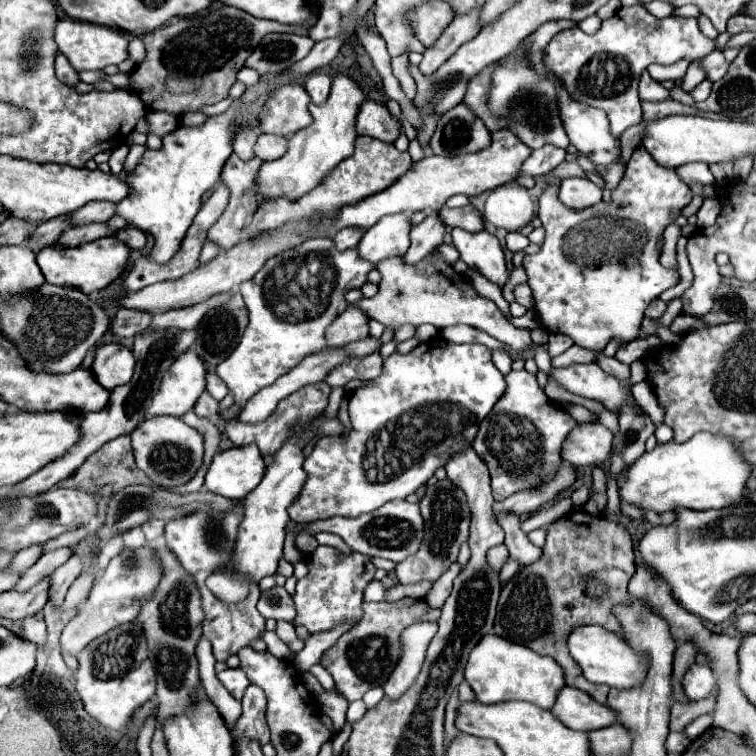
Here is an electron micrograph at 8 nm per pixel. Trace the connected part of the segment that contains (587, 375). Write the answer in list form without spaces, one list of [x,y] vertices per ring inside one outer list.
[[[573,364],[557,370],[553,368],[551,376],[569,392],[597,400],[611,412],[619,412],[625,400],[633,402],[627,388],[621,388],[621,382],[613,380],[613,376],[603,372],[597,364]]]

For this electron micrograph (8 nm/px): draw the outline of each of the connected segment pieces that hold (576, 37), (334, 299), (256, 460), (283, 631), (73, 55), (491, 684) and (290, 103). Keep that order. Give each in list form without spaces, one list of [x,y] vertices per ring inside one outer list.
[[[643,6],[621,8],[609,20],[603,20],[595,34],[585,34],[581,28],[569,28],[553,36],[545,48],[543,64],[553,70],[569,96],[577,102],[599,108],[609,118],[609,128],[619,138],[627,128],[639,124],[641,104],[637,84],[641,72],[649,64],[675,64],[679,60],[699,60],[715,50],[715,40],[701,34],[695,18],[655,18]]]
[[[319,238],[319,240],[307,240],[297,248],[281,252],[273,260],[269,260],[261,268],[261,272],[257,272],[251,280],[241,284],[239,290],[243,294],[251,320],[239,346],[231,352],[227,360],[223,360],[217,366],[217,374],[231,390],[235,406],[243,408],[251,396],[255,396],[261,388],[271,386],[277,378],[295,368],[305,356],[327,348],[325,328],[347,308],[345,294],[351,288],[361,288],[367,282],[367,274],[371,268],[373,268],[371,264],[365,264],[365,260],[357,256],[357,250],[337,252],[337,248],[333,248],[331,238]]]
[[[257,444],[219,452],[205,476],[205,488],[213,494],[243,500],[263,478],[265,462]]]
[[[279,620],[277,622],[277,628],[275,628],[277,636],[293,650],[293,652],[299,652],[303,648],[303,642],[297,638],[295,634],[295,626],[291,622],[285,622],[285,620]]]
[[[59,20],[55,24],[55,42],[57,48],[69,58],[69,62],[73,64],[73,68],[77,72],[81,70],[103,70],[109,64],[121,64],[127,56],[127,36],[119,30],[113,28],[105,28],[105,26],[97,26],[91,22],[81,22],[81,20]]]
[[[495,634],[481,638],[481,642],[469,654],[465,680],[469,682],[481,704],[525,700],[545,710],[553,708],[557,692],[565,686],[563,668],[551,656],[541,656],[521,644],[513,644]]]
[[[287,84],[275,90],[263,104],[259,116],[259,130],[263,134],[275,134],[289,138],[297,130],[307,128],[313,118],[307,110],[311,98],[299,84]]]

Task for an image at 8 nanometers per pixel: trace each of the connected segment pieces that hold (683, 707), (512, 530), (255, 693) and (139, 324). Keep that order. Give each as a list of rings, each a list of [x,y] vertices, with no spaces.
[[[711,696],[709,700],[703,700],[701,704],[671,704],[671,722],[669,722],[669,730],[671,732],[683,732],[683,728],[695,720],[701,714],[711,714],[715,710],[715,696]]]
[[[501,512],[497,520],[505,530],[505,544],[509,548],[511,558],[515,558],[521,566],[533,564],[541,556],[541,548],[531,544],[529,538],[523,534],[519,518],[513,516],[513,512]]]
[[[251,684],[245,690],[241,704],[243,704],[243,712],[241,712],[239,720],[231,726],[233,740],[249,738],[249,740],[257,740],[261,746],[269,744],[271,738],[269,738],[269,726],[265,720],[267,698],[265,698],[263,690],[259,686]]]
[[[119,308],[115,312],[115,316],[111,318],[111,332],[117,338],[135,336],[137,332],[141,332],[141,330],[145,330],[149,326],[151,318],[153,318],[153,314],[147,314],[147,312]]]

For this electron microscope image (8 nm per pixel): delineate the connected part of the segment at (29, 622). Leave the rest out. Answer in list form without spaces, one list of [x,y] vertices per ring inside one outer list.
[[[25,618],[23,628],[21,628],[21,638],[29,640],[29,642],[35,642],[41,648],[45,644],[45,640],[47,640],[45,622],[41,622],[37,618]]]

